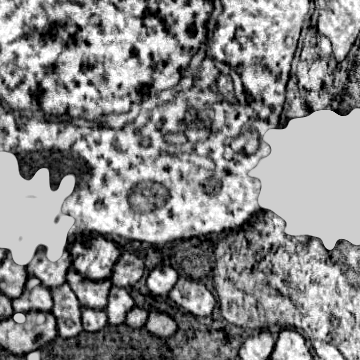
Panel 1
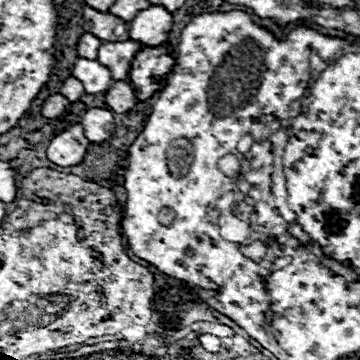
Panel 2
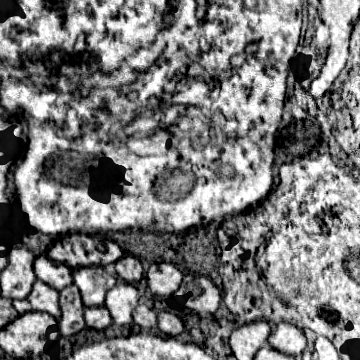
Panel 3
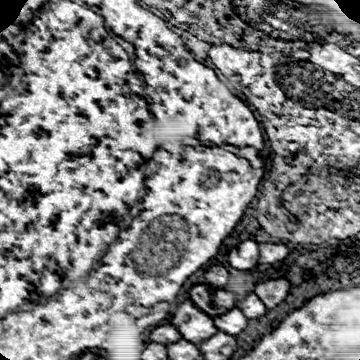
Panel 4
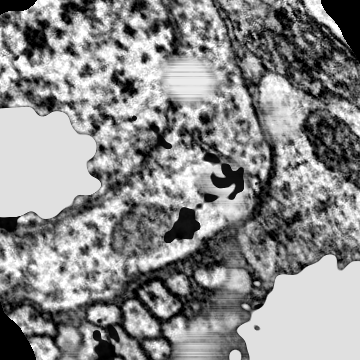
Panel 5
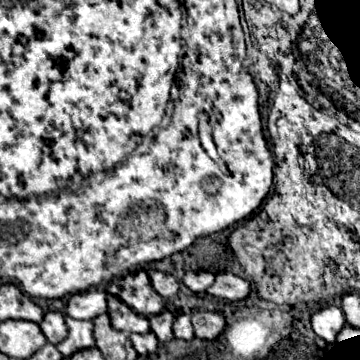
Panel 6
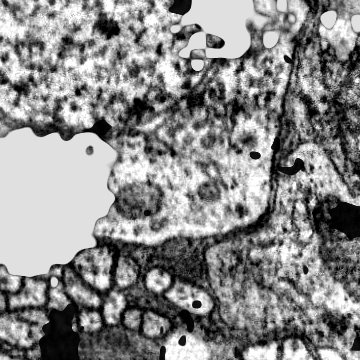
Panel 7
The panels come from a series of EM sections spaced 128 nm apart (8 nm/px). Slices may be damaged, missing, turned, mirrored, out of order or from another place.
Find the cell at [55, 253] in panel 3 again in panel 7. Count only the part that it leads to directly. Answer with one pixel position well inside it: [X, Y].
[94, 263]

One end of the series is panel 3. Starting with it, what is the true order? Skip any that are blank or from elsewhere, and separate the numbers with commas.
3, 2, 1, 7, 6, 5, 4

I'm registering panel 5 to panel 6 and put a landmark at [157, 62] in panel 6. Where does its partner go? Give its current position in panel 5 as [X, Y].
[142, 66]

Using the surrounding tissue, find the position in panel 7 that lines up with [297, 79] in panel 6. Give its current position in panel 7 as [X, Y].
[326, 129]

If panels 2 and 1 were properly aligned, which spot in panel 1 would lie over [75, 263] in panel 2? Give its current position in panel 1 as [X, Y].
[299, 242]

